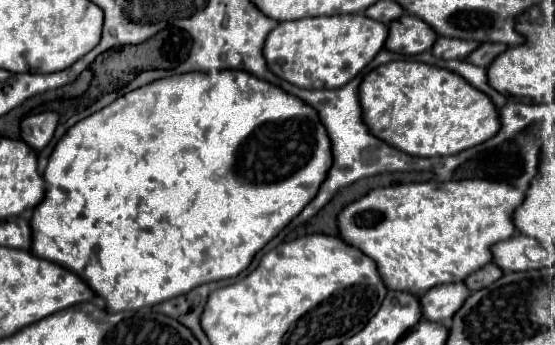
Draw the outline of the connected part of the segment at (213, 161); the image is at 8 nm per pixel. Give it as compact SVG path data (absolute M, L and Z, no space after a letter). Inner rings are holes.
M219 71L209 75L183 73L159 79L115 99L105 109L75 123L55 145L43 173L45 199L37 205L31 217L31 229L35 231L31 253L39 259L61 265L83 279L89 289L105 301L105 311L137 311L145 305L155 305L173 299L175 295L185 295L203 283L237 277L243 269L247 269L255 253L267 245L313 199L329 167L331 143L325 127L317 117L317 111L307 107L301 99L287 95L279 87L273 87L245 71Z

